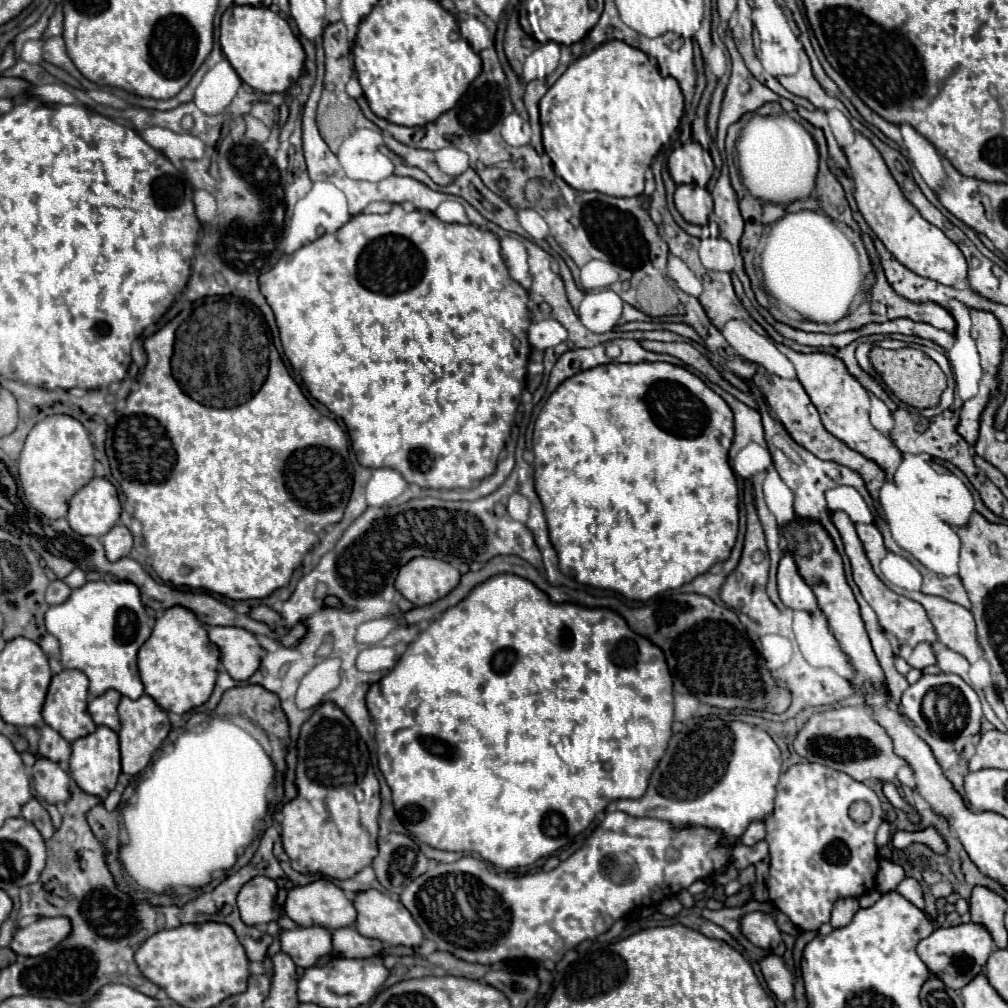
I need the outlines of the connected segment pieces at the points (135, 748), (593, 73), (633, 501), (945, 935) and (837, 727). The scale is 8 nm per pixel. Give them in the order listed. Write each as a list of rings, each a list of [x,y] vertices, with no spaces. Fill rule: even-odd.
[[[141,696],[137,700],[121,698],[119,702],[119,718],[121,718],[121,730],[119,730],[119,742],[121,742],[121,770],[129,776],[139,774],[151,760],[153,752],[161,746],[161,742],[167,738],[171,724],[167,720],[167,712],[161,710],[153,698]]]
[[[611,40],[597,46],[589,56],[577,58],[541,98],[539,114],[544,152],[553,160],[555,174],[575,190],[595,190],[617,198],[641,196],[645,172],[659,148],[677,131],[683,111],[684,97],[674,78],[663,78],[641,50]]]
[[[639,362],[639,364],[603,364],[567,378],[545,402],[533,432],[532,452],[535,454],[535,492],[543,504],[549,524],[549,538],[559,556],[559,570],[579,584],[613,590],[629,600],[649,600],[665,590],[681,588],[699,574],[709,572],[711,566],[725,562],[735,546],[739,530],[737,480],[727,462],[727,452],[733,440],[731,410],[723,404],[701,378],[689,370],[667,362]]]
[[[973,922],[951,928],[937,928],[931,932],[929,938],[917,944],[917,954],[927,964],[929,972],[953,990],[961,990],[977,974],[981,974],[993,950],[995,950],[995,942],[991,940],[991,934],[983,926]]]
[[[841,706],[827,712],[813,714],[807,724],[797,732],[793,740],[793,748],[799,756],[809,762],[817,762],[829,766],[833,770],[847,772],[851,778],[863,782],[867,778],[877,778],[883,782],[891,782],[901,766],[907,766],[905,760],[899,760],[891,748],[891,740],[887,740],[887,732],[871,720],[871,714],[857,706]]]

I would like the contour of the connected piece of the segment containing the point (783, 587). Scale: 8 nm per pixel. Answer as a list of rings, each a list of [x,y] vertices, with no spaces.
[[[785,554],[779,562],[777,586],[779,586],[779,598],[787,608],[805,612],[817,610],[815,594],[807,584],[803,584],[803,580],[799,580],[799,572],[795,572],[795,562],[791,560],[791,554]]]

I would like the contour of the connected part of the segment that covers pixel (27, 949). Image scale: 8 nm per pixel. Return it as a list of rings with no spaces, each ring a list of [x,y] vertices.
[[[65,916],[39,918],[37,922],[19,928],[13,936],[11,950],[23,956],[43,956],[61,944],[71,934],[71,920]]]

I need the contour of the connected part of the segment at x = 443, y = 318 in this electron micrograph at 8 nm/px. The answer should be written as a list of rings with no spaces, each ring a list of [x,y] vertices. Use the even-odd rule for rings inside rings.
[[[395,204],[387,214],[357,214],[335,234],[323,234],[315,242],[301,246],[297,252],[283,256],[269,272],[259,276],[259,286],[275,314],[287,360],[305,380],[309,394],[345,422],[361,466],[393,468],[401,472],[409,484],[419,484],[421,488],[471,488],[475,482],[495,472],[499,452],[505,446],[513,416],[521,402],[527,358],[531,352],[527,344],[531,320],[527,316],[527,292],[521,284],[511,280],[501,256],[499,240],[493,232],[481,232],[473,224],[447,224],[433,214],[405,210],[401,204]]]

